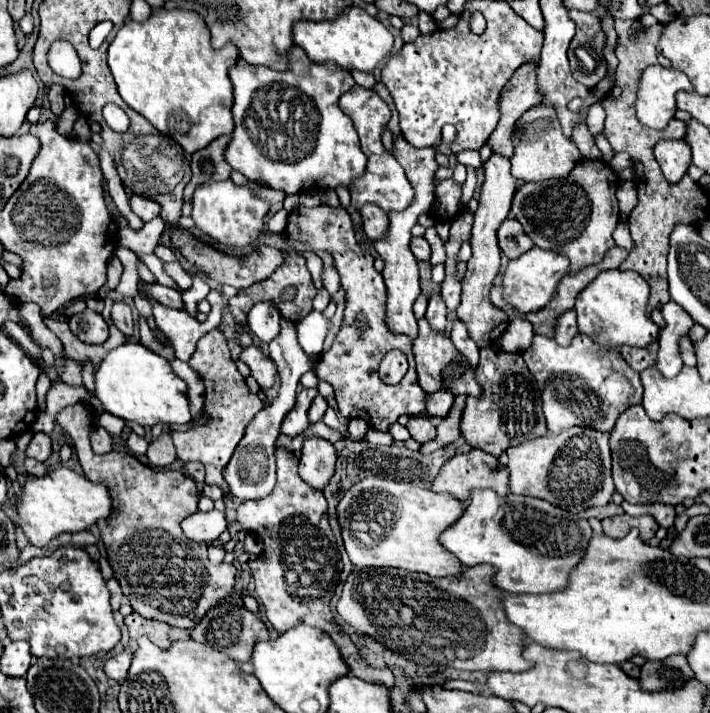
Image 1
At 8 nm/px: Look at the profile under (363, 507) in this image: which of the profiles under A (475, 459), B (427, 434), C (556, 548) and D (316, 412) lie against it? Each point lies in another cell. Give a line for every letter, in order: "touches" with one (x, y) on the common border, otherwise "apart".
A: touches (448, 493)
B: apart
C: touches (447, 548)
D: apart

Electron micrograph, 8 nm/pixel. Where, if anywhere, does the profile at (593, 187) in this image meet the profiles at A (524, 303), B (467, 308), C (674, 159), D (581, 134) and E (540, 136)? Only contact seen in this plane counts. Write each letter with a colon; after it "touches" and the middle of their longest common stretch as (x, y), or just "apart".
A: touches (556, 252)
B: touches (512, 199)
C: apart
D: touches (591, 159)
E: touches (554, 178)

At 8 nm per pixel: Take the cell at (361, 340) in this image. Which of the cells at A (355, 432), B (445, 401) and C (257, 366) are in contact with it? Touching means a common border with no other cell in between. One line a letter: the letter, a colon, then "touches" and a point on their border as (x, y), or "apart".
A: touches (363, 419)
B: touches (424, 403)
C: apart

